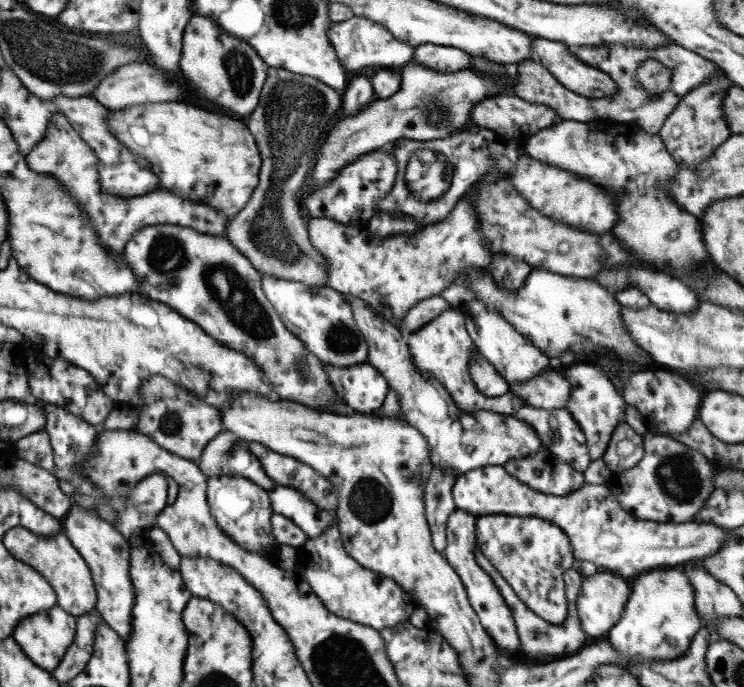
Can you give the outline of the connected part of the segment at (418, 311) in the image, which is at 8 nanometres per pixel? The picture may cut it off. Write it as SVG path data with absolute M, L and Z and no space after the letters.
M439 296L420 300L420 302L409 308L409 311L405 313L405 317L401 318L397 329L405 334L417 331L419 327L433 321L433 318L437 317L439 313L451 307L445 302L445 299L439 298Z

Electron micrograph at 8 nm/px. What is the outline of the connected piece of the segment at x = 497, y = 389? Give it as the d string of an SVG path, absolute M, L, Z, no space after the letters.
M473 356L469 360L469 377L481 394L495 398L509 394L508 382L490 366L485 358Z

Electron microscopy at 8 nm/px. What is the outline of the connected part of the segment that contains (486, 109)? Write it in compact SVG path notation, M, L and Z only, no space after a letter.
M504 93L503 96L497 95L493 96L493 98L483 98L483 100L473 104L470 110L470 116L473 125L492 130L507 139L526 139L538 130L561 121L561 118L557 118L557 114L551 112L548 106L523 102L523 100L519 100L512 93Z

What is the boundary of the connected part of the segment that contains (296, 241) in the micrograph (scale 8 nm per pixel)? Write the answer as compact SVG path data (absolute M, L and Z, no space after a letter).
M268 67L267 76L260 88L259 99L251 114L245 117L246 127L253 137L254 144L261 158L258 183L249 200L241 210L228 218L222 236L239 251L262 276L300 281L310 287L326 286L326 262L309 242L303 218L299 217L297 193L303 186L303 180L309 170L309 162L315 160L313 148L323 143L323 132L335 112L339 112L339 92L332 90L316 78L295 74L285 69Z

